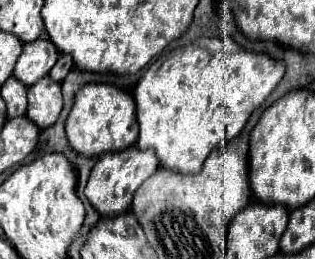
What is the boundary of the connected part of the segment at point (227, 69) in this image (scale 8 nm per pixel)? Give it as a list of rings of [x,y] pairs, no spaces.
[[[229,36],[199,38],[193,44],[161,54],[149,66],[133,92],[139,124],[137,146],[141,150],[155,148],[157,158],[165,168],[181,174],[197,174],[213,148],[217,148],[223,140],[235,138],[243,130],[253,110],[259,108],[279,84],[283,72],[285,64],[281,60],[275,60],[269,54],[247,52]]]

